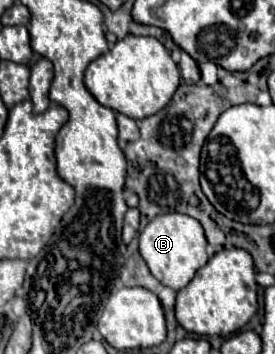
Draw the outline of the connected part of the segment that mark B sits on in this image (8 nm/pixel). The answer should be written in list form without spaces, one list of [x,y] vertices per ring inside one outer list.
[[[183,213],[157,215],[139,235],[139,253],[147,261],[147,267],[163,285],[175,291],[185,287],[193,279],[197,269],[201,269],[207,263],[205,247],[207,241],[201,223]]]

